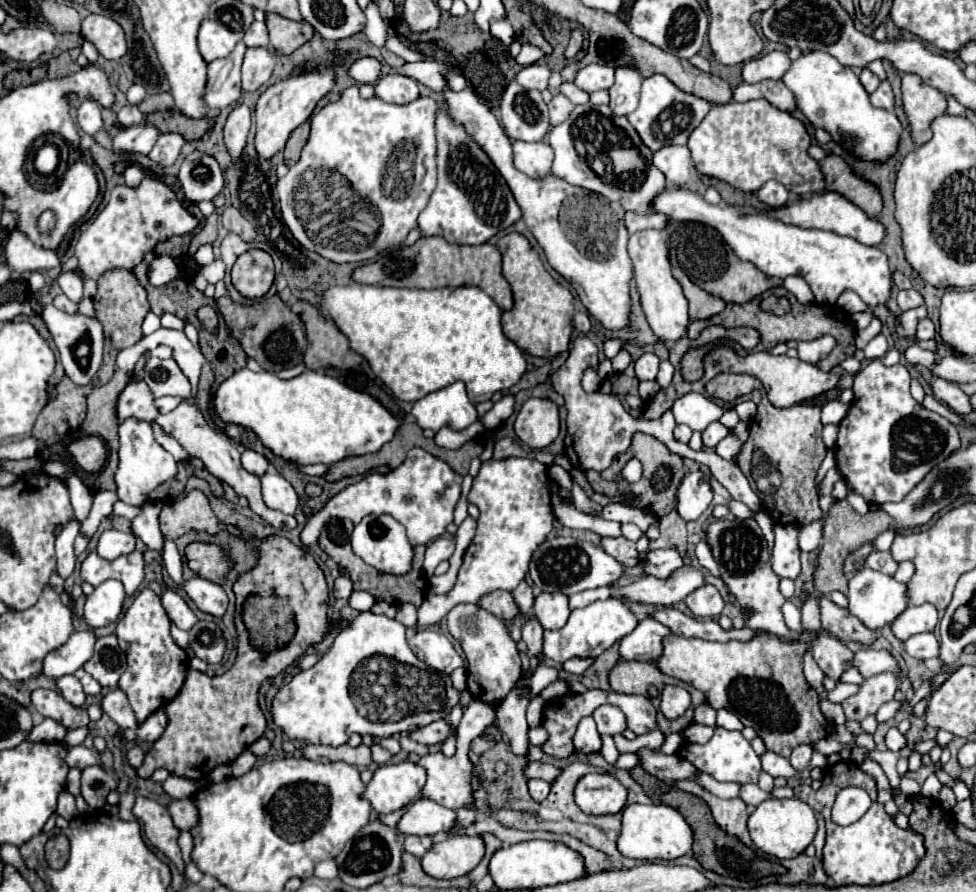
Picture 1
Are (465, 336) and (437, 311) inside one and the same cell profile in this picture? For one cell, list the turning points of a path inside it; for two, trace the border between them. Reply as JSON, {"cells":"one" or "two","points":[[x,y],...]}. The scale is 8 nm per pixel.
{"cells":"one","points":[[458,316]]}

